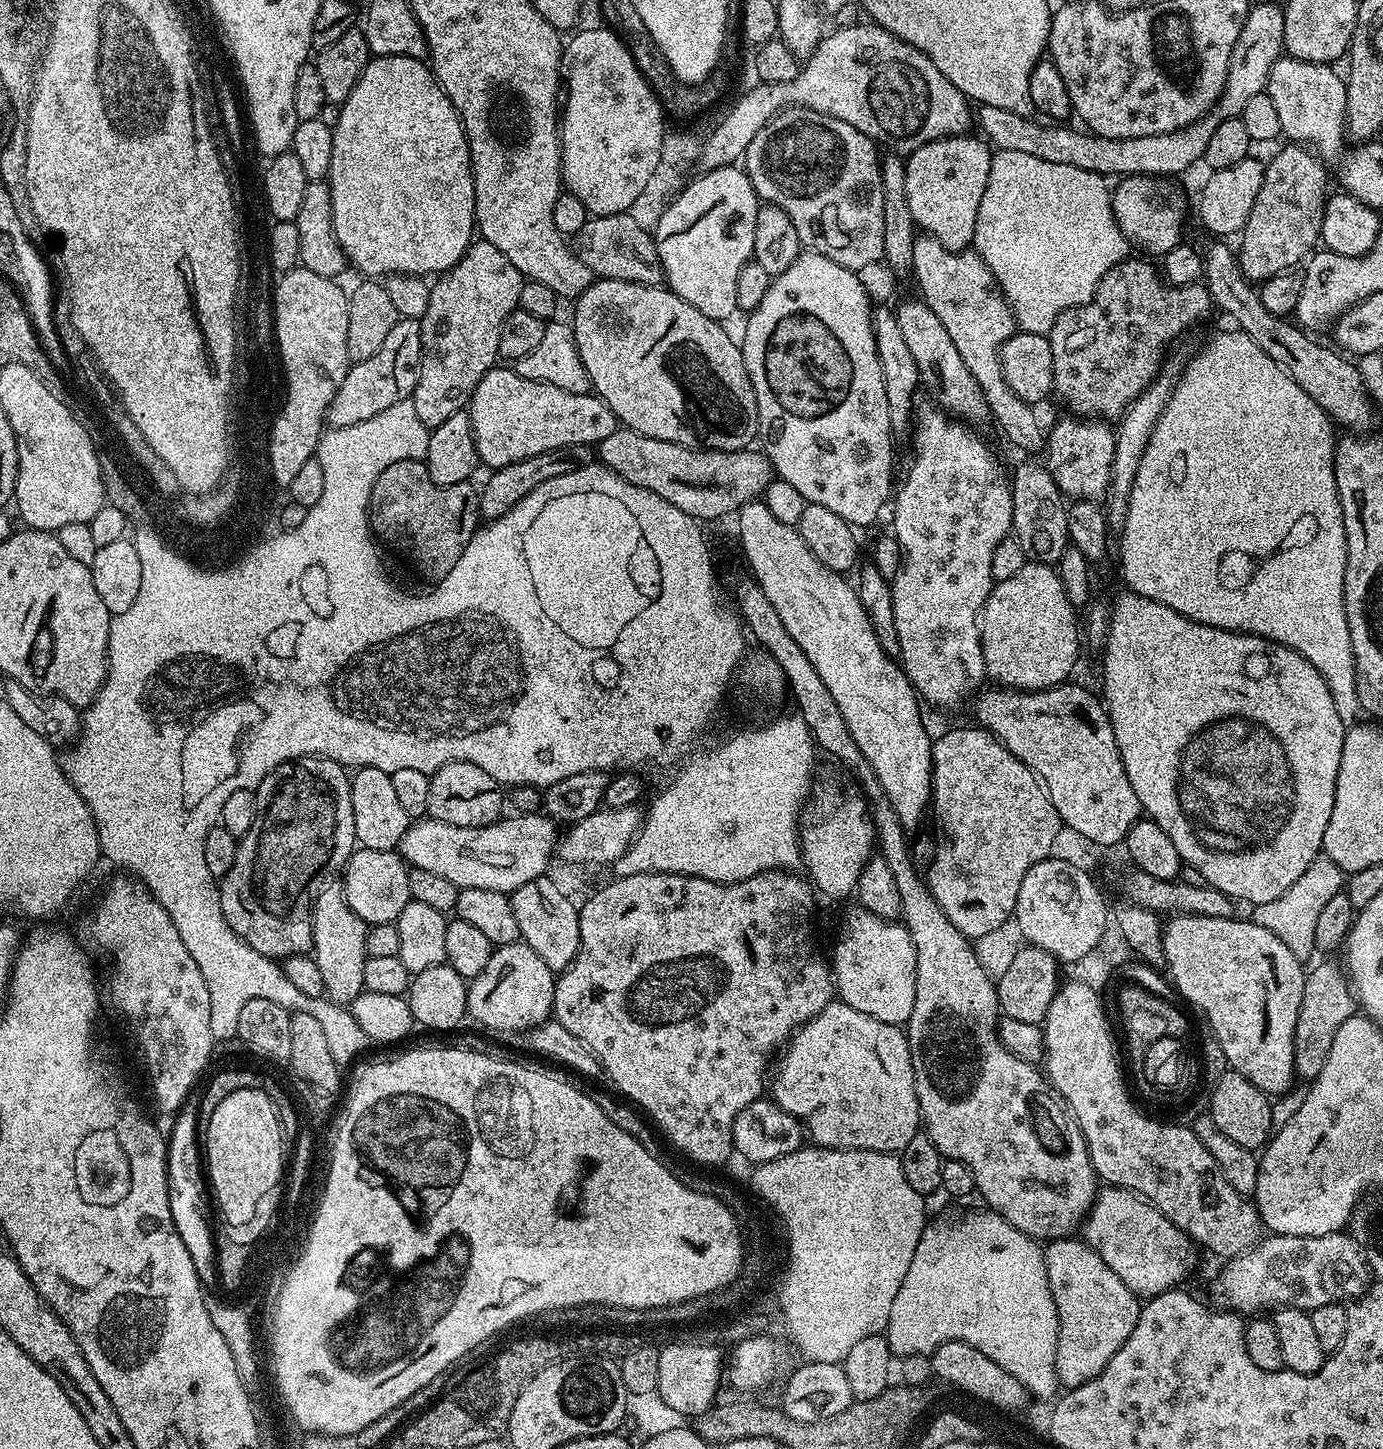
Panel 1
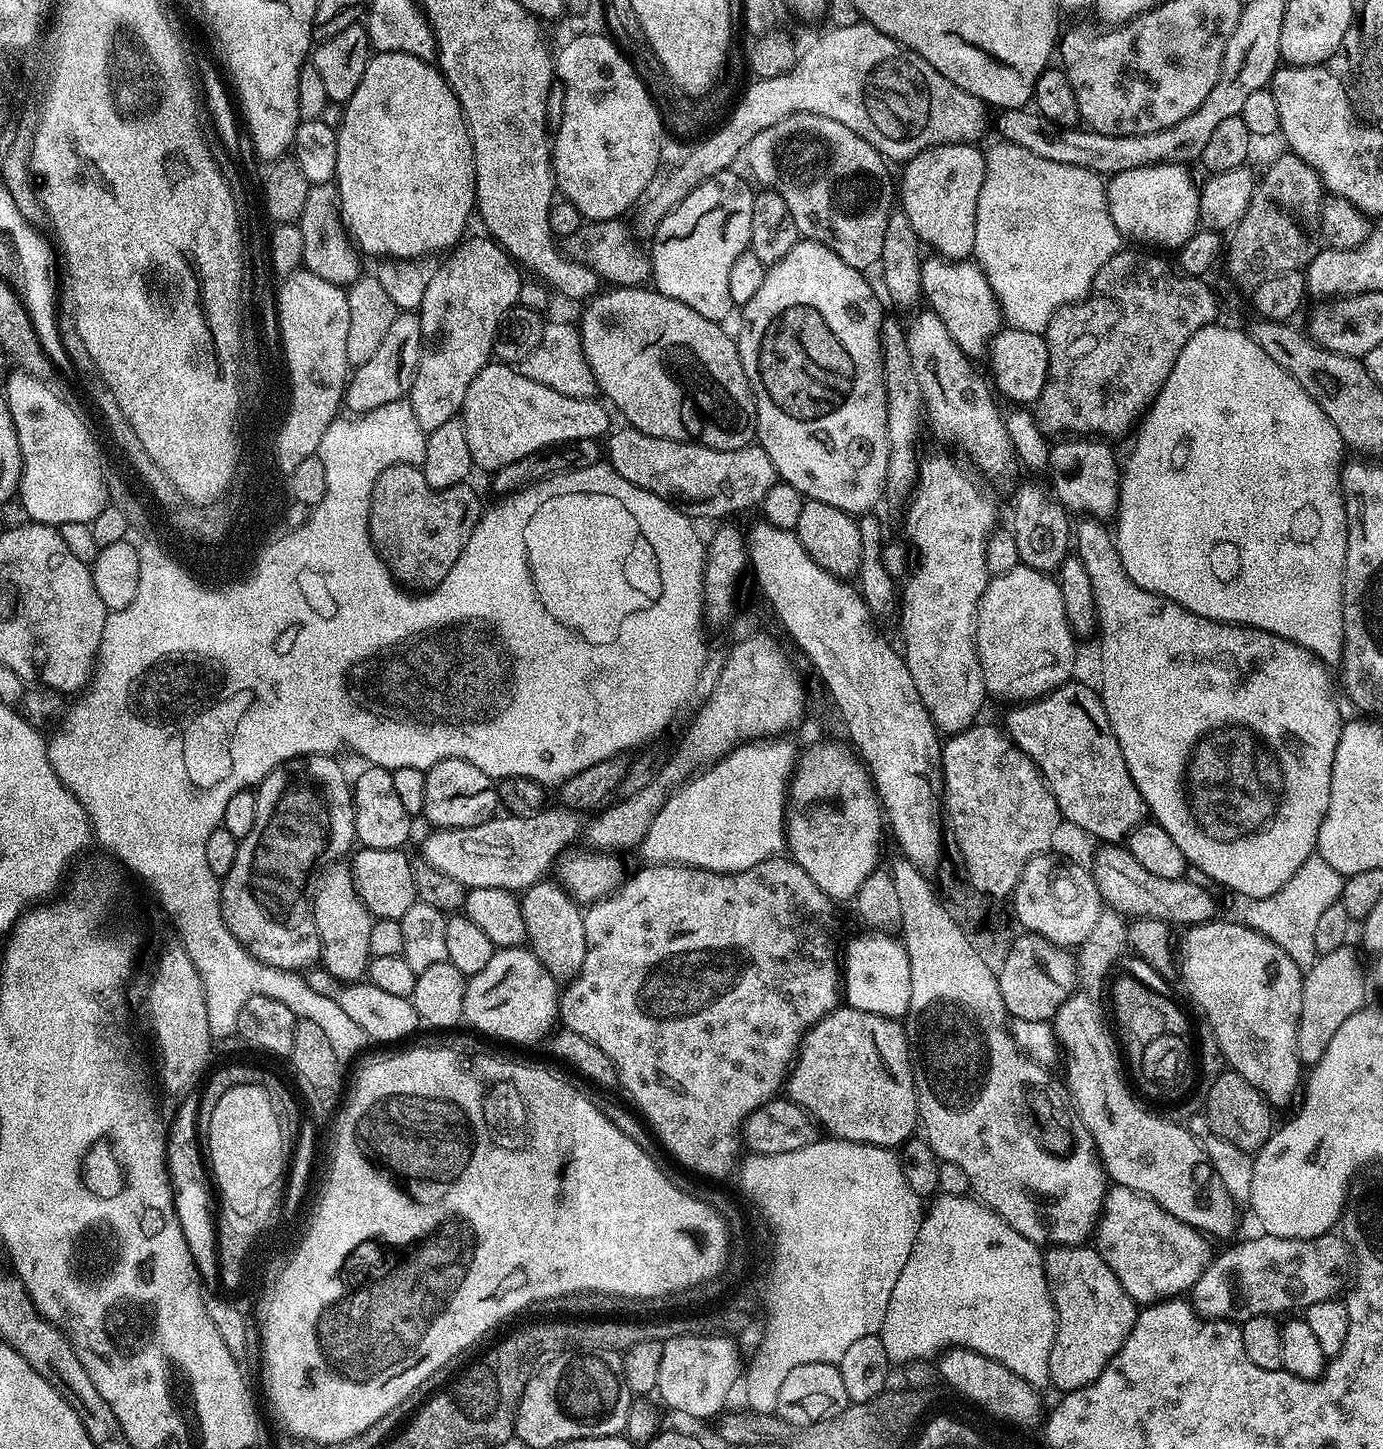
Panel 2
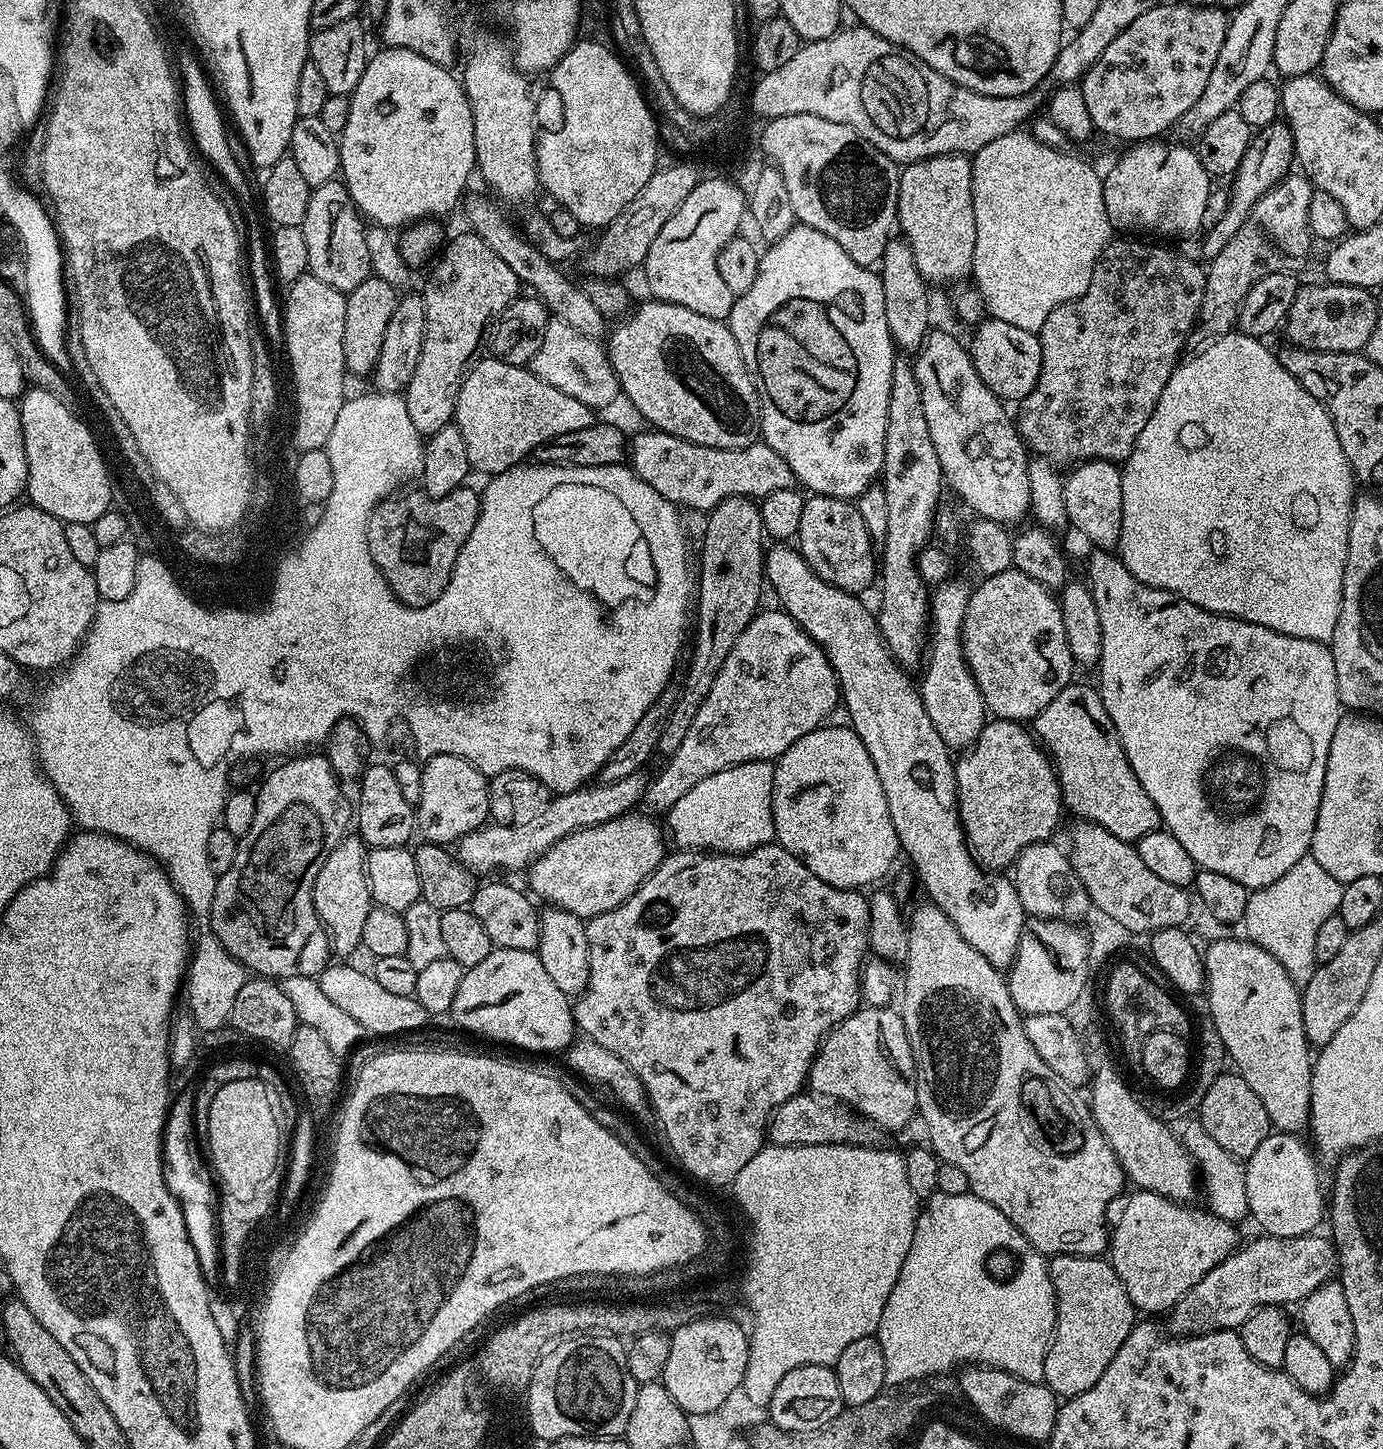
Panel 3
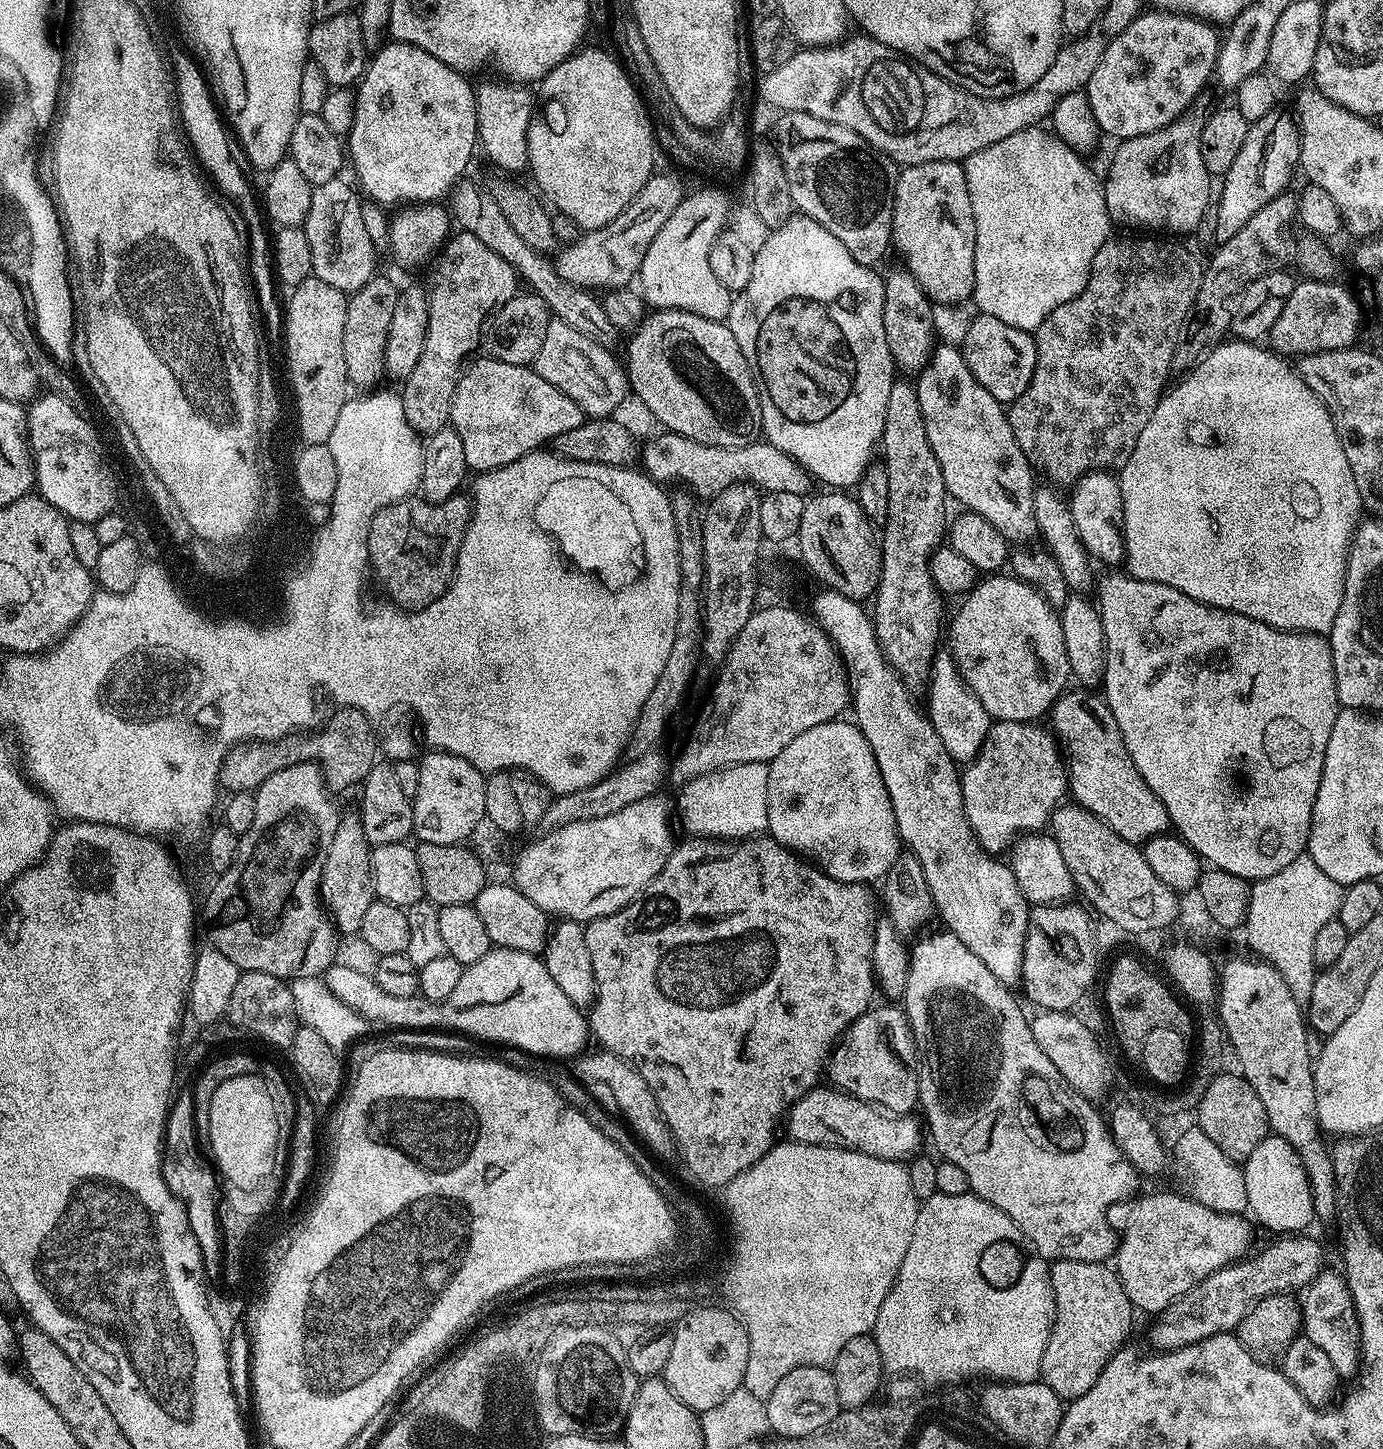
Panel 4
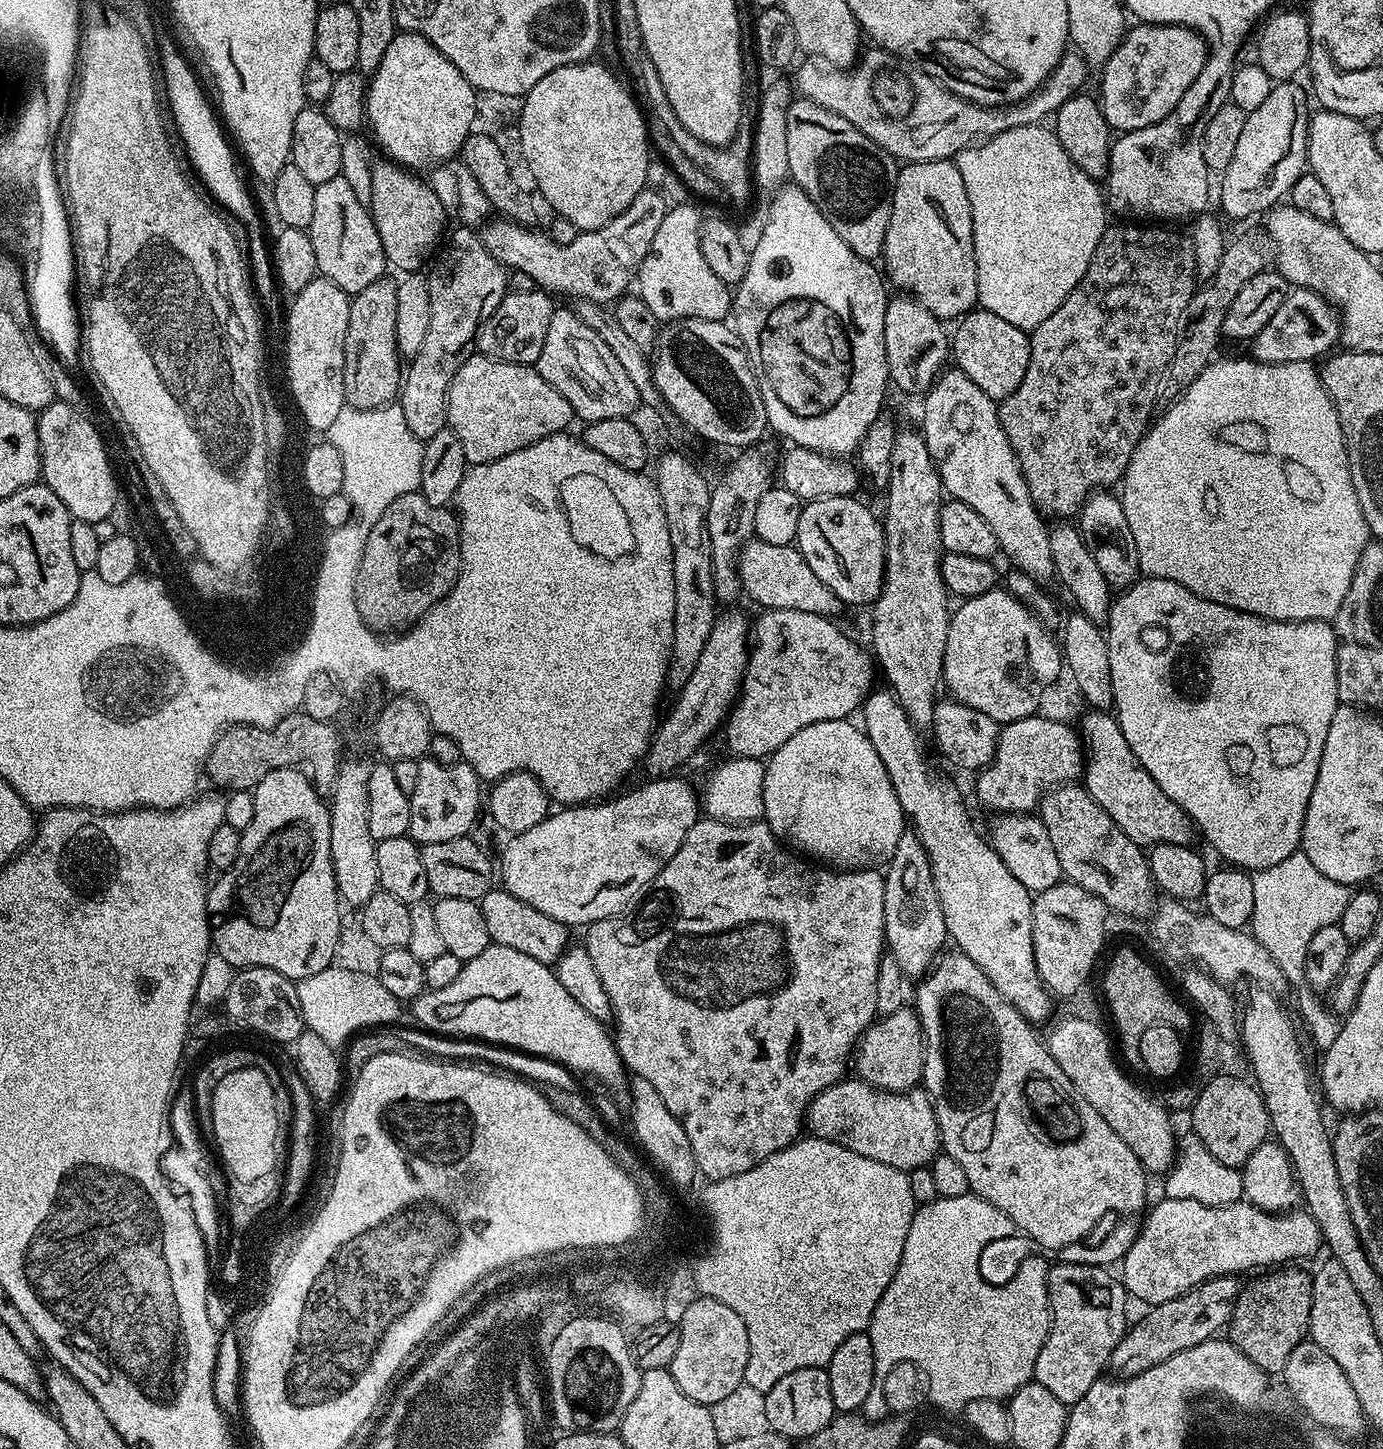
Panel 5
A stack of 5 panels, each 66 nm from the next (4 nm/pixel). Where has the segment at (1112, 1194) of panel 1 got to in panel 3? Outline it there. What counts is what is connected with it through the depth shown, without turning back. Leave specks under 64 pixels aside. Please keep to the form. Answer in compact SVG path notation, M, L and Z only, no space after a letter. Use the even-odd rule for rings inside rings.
M1136 1190L1133 1193L1133 1196L1121 1206L1120 1217L1117 1218L1116 1225L1113 1223L1110 1228L1110 1263L1112 1269L1118 1274L1118 1278L1126 1290L1126 1294L1141 1313L1152 1314L1148 1312L1161 1312L1161 1314L1164 1314L1171 1310L1191 1288L1198 1286L1198 1282L1202 1282L1202 1278L1206 1278L1206 1274L1210 1274L1210 1270L1214 1270L1214 1266L1221 1264L1227 1256L1231 1256L1236 1251L1238 1247L1238 1241L1236 1241L1237 1225L1231 1220L1223 1220L1222 1218L1213 1216L1207 1210L1201 1210L1199 1212L1198 1209L1192 1208L1196 1206L1189 1206L1187 1203L1177 1202L1175 1200L1167 1200L1165 1196L1159 1196L1153 1192Z

